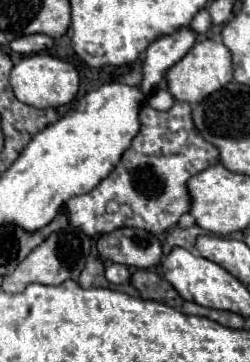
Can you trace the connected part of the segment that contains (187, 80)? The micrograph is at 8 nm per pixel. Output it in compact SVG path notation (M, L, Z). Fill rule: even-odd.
M203 39L197 41L193 45L193 49L179 61L175 63L167 75L167 87L169 93L177 99L177 101L185 101L185 103L201 103L207 95L211 95L213 91L225 87L231 79L233 79L233 63L231 63L231 53L229 49L213 39Z

